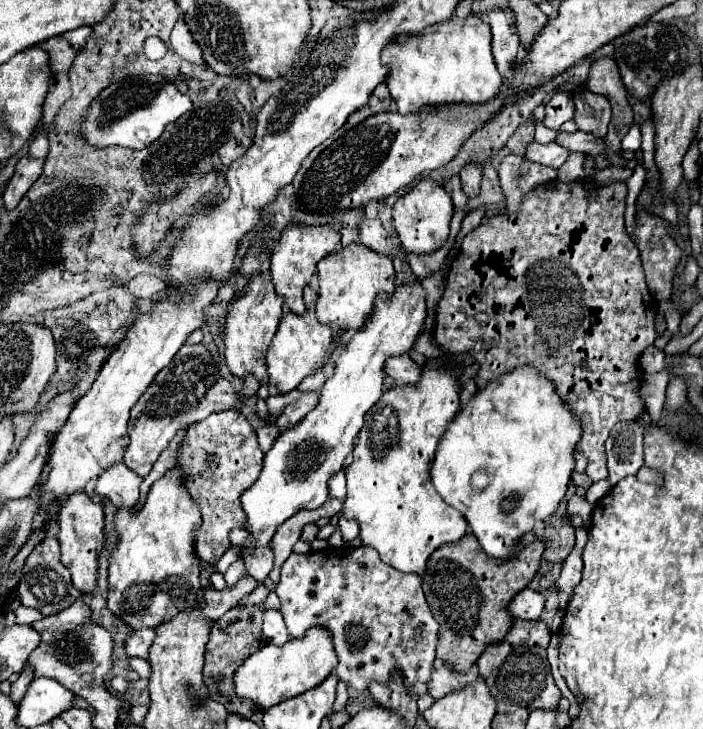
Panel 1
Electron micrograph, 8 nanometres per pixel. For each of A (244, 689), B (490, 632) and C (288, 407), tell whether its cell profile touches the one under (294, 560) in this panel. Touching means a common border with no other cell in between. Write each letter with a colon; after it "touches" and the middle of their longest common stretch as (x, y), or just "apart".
A: touches (332, 641)
B: touches (432, 616)
C: apart

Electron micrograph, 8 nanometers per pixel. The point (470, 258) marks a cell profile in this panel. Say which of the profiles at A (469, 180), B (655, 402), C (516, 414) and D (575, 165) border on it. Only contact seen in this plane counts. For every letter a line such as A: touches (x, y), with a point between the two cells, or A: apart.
A: apart
B: touches (639, 390)
C: touches (555, 390)
D: touches (568, 182)

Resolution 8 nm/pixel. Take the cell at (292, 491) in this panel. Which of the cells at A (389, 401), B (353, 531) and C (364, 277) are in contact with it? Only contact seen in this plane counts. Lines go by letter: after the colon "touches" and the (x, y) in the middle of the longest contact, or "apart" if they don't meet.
A: touches (361, 427)
B: apart
C: touches (373, 306)

